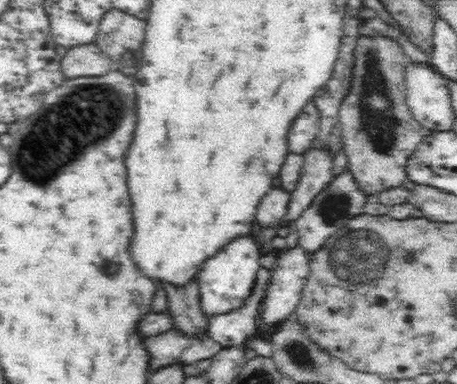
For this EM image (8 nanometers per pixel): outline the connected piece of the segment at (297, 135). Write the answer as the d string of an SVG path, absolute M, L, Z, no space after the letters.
M311 100L302 109L300 115L293 121L287 135L287 147L289 152L304 154L311 150L313 141L318 131L318 108Z

